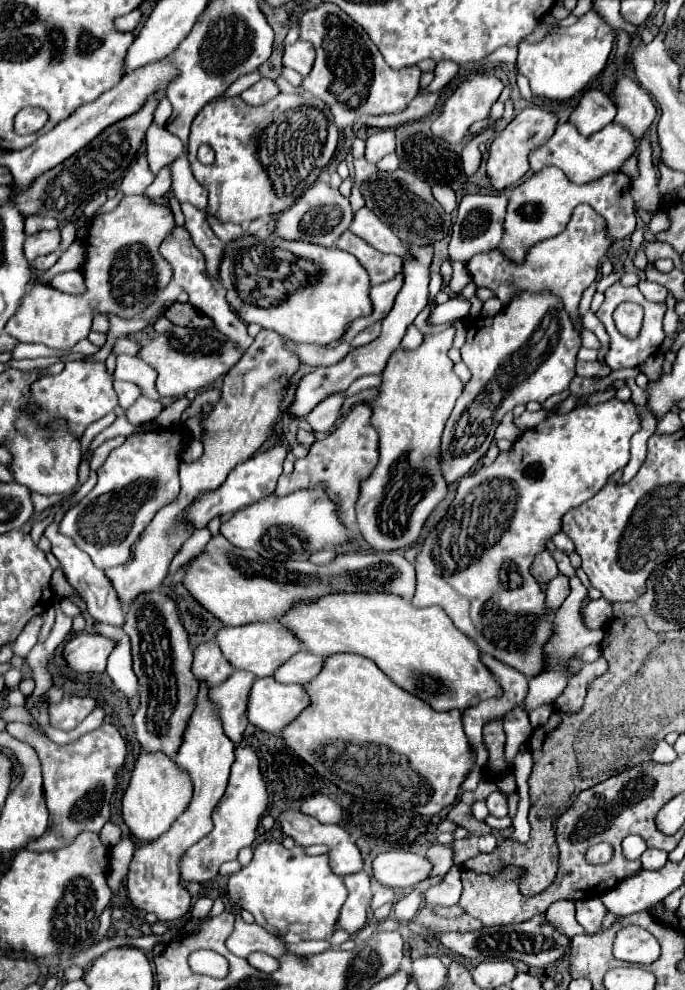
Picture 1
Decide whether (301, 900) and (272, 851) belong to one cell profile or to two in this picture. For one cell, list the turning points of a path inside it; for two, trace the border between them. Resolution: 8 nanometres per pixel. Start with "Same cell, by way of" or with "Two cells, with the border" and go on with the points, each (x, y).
Same cell, by way of (281, 876)

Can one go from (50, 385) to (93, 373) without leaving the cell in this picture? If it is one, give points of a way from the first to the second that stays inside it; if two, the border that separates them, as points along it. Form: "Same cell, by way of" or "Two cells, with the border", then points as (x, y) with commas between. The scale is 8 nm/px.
Same cell, by way of (89, 395)

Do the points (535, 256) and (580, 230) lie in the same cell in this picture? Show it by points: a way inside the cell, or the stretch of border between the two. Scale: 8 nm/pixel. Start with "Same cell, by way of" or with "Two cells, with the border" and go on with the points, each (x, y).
Same cell, by way of (562, 252)

